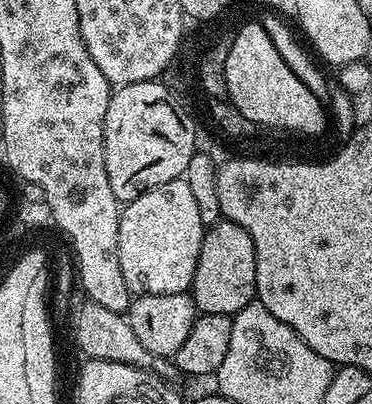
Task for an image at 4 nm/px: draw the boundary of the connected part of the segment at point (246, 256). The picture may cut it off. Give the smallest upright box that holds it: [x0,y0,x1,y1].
[189,219,256,317]

